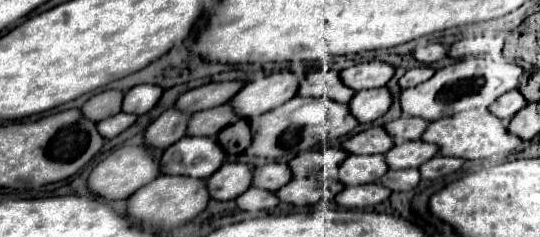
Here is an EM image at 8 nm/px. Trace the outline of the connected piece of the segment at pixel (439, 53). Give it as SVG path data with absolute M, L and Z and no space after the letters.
M428 43L426 47L418 45L414 51L412 51L412 57L424 65L430 65L434 61L440 61L446 57L446 47L440 45L440 43Z

